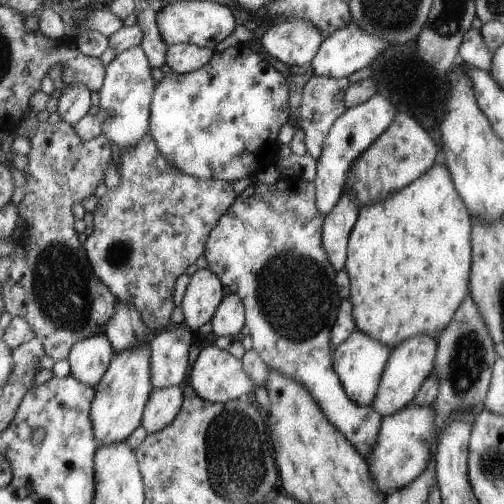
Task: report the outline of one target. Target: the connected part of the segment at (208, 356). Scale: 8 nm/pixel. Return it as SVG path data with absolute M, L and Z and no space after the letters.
M208 345L201 348L194 365L188 373L188 381L200 398L207 399L213 403L224 404L225 402L240 399L240 396L248 396L253 392L254 382L247 371L242 368L242 361L228 354L225 349L216 348L216 345Z

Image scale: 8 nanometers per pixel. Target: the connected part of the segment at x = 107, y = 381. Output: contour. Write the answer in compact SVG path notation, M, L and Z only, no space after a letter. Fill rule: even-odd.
M146 342L136 344L132 350L115 352L103 380L95 386L96 396L92 401L91 419L99 446L126 441L143 421L144 409L147 408L148 398L154 389L151 381L151 356L151 347Z

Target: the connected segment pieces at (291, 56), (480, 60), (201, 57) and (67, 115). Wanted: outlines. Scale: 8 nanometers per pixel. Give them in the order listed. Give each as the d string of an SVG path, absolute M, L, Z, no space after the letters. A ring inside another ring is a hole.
M306 20L280 22L267 28L259 38L265 51L282 62L286 69L308 66L325 39L322 32Z
M471 27L470 30L466 30L458 52L462 56L465 65L472 65L490 72L495 58L495 51L487 45L487 42L484 42L483 35L480 34L478 29Z
M175 44L166 50L166 63L173 72L191 73L206 65L215 56L216 50L195 44Z
M82 82L67 84L66 89L58 99L57 112L62 121L73 126L81 118L84 118L90 110L90 96L92 91Z

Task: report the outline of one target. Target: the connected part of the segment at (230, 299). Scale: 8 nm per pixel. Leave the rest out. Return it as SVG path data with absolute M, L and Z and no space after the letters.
M234 292L224 296L222 304L211 318L212 330L216 336L235 336L246 323L246 307L243 299Z

